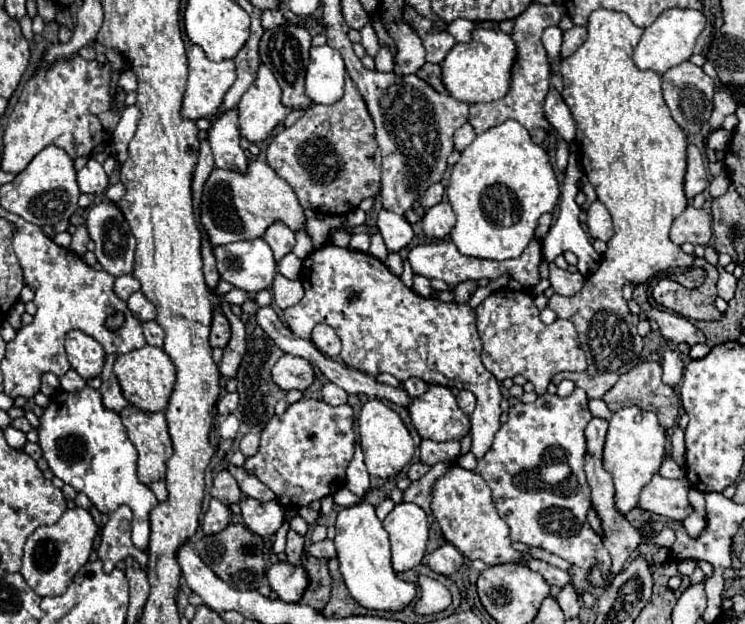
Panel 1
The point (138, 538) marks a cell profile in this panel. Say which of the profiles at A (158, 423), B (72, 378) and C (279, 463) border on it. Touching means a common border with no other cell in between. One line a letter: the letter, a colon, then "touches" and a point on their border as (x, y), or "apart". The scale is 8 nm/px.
A: touches (135, 448)
B: touches (73, 391)
C: apart

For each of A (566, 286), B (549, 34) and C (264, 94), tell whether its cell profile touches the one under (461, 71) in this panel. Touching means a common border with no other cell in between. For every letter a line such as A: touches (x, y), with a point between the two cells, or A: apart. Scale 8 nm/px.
A: apart
B: apart
C: apart

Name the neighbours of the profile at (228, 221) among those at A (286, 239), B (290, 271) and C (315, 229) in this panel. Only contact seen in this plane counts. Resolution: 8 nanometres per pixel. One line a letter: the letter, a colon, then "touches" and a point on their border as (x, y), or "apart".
A: touches (287, 226)
B: touches (297, 256)
C: touches (307, 233)

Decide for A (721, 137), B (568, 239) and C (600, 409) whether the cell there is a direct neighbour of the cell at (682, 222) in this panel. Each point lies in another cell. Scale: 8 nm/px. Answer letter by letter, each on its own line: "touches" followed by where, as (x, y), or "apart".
A: apart
B: apart
C: apart

